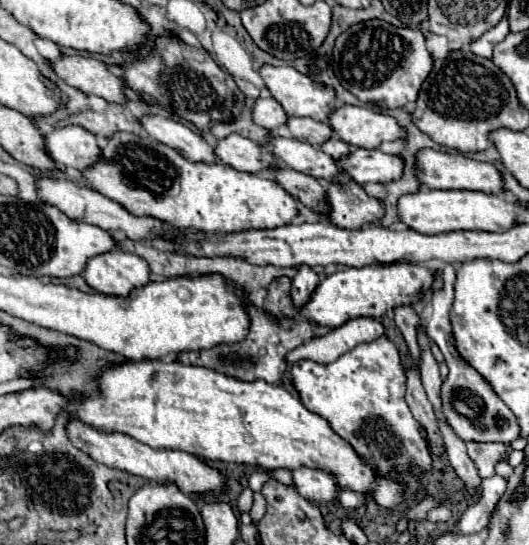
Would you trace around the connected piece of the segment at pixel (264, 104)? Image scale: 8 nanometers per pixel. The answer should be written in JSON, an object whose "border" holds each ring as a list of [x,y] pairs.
{"border":[[[257,99],[255,107],[253,107],[253,119],[257,125],[265,127],[265,129],[277,129],[287,125],[289,115],[283,111],[283,107],[273,99]]]}

